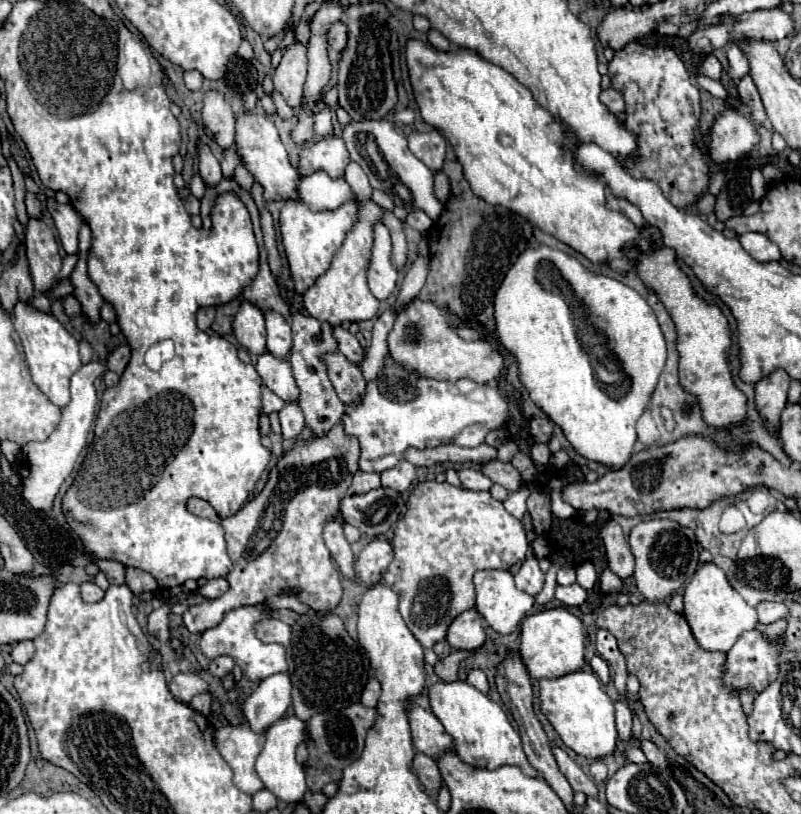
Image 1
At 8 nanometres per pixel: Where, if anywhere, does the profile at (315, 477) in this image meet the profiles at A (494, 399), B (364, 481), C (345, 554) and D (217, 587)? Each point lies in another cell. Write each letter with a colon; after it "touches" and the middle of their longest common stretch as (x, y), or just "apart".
A: touches (357, 440)
B: touches (352, 478)
C: touches (327, 546)
D: touches (220, 594)

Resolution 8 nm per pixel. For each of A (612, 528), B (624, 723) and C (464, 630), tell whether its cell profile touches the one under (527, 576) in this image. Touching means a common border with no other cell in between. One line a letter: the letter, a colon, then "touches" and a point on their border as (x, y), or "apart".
A: apart
B: apart
C: apart

